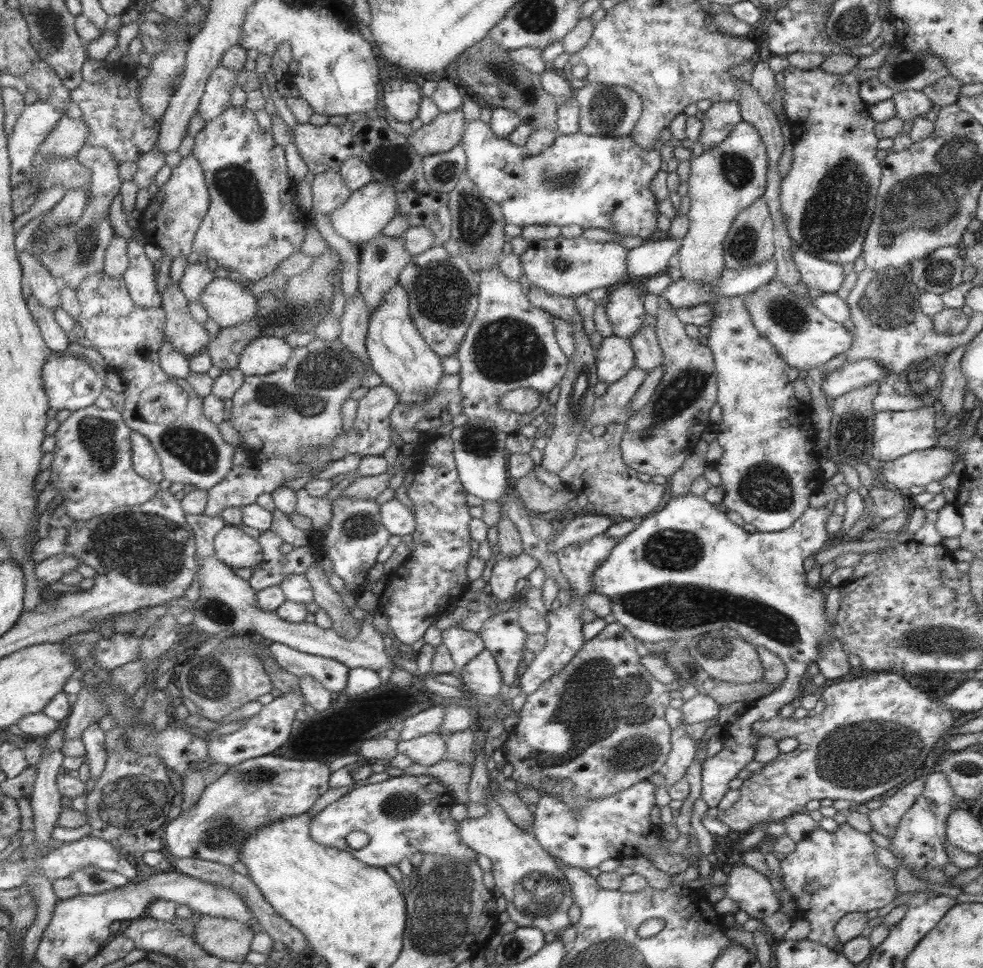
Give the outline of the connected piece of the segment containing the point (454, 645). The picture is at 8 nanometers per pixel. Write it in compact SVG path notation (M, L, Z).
M449 626L441 631L441 644L448 648L450 657L456 666L455 673L481 649L484 642L476 632L465 630L463 627Z

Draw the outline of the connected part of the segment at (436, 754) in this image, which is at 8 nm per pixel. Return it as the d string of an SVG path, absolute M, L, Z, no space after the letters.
M433 732L415 739L398 741L397 753L409 757L412 763L421 766L432 766L441 761L445 755L444 737Z

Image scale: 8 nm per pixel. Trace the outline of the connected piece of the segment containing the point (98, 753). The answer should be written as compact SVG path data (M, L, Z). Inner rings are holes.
M97 720L84 728L80 739L84 745L84 758L87 759L89 766L89 778L96 781L101 776L107 760L104 746L105 736L103 730L97 725Z

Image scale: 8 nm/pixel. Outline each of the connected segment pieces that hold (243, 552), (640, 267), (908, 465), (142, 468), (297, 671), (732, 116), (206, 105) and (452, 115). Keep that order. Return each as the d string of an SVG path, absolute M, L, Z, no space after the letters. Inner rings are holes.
M223 525L213 538L214 556L233 571L241 574L248 572L262 557L257 540L251 538L240 526Z
M667 236L629 249L625 257L628 280L639 281L667 271L668 261L673 255L678 255L679 247L679 239Z
M937 446L910 452L889 462L871 458L866 464L872 473L873 468L879 468L885 482L906 492L910 486L925 486L947 476L959 459L956 453Z
M131 429L128 436L131 445L132 469L144 479L158 483L163 480L159 457L146 436Z
M273 641L268 642L266 647L274 661L289 674L298 677L311 675L327 690L343 692L350 669L344 664L335 659L299 652L286 644Z
M713 102L703 113L698 141L704 150L715 147L725 140L734 126L742 121L737 102Z
M218 65L208 76L196 112L206 123L228 107L232 88L236 86L237 71Z
M461 108L447 112L439 111L429 124L422 124L419 129L412 131L407 138L408 144L423 157L447 152L459 144L466 122Z

